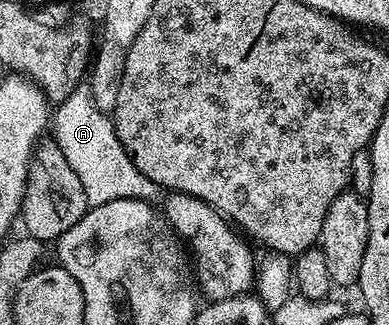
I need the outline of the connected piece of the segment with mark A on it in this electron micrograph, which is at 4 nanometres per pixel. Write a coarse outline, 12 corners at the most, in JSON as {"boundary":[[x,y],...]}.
{"boundary":[[78,85],[51,131],[90,207],[149,201],[112,118]]}

